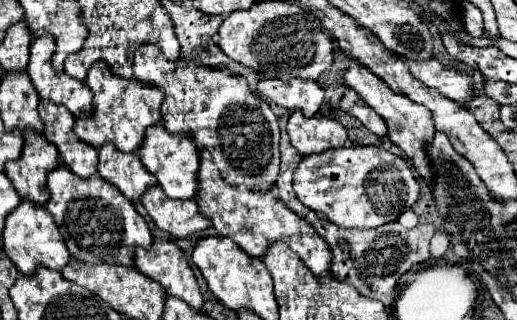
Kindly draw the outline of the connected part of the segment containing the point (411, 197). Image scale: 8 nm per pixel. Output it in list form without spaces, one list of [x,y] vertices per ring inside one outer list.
[[[341,147],[307,155],[295,169],[297,199],[339,227],[373,229],[393,223],[419,197],[419,183],[409,165],[383,147]]]

